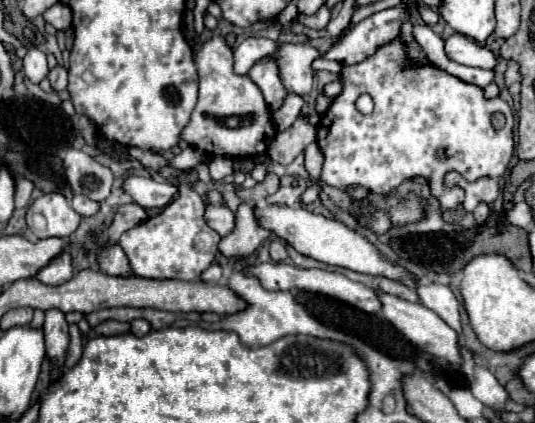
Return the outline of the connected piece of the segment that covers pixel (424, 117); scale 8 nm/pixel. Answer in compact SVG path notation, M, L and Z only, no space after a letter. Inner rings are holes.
M396 38L390 44L382 46L372 58L364 60L362 64L344 66L342 70L342 82L344 90L332 106L328 108L328 114L332 116L330 128L326 138L318 136L318 144L324 154L324 168L322 178L326 184L334 188L348 188L350 184L362 184L364 188L370 188L374 194L388 194L394 190L402 180L414 178L414 176L426 176L430 180L432 194L440 200L444 210L454 208L464 200L464 192L460 186L446 188L444 176L448 172L460 172L462 178L468 182L478 180L482 176L498 178L506 172L508 162L514 152L514 140L512 140L512 126L514 126L514 114L510 106L502 98L486 100L482 88L474 84L466 84L460 78L436 68L436 66L414 66L406 58L406 46ZM360 94L370 94L374 100L372 114L360 114L356 110L356 100ZM492 114L504 114L506 124L502 130L494 130L490 124ZM442 148L448 154L448 160L438 160L436 150Z

